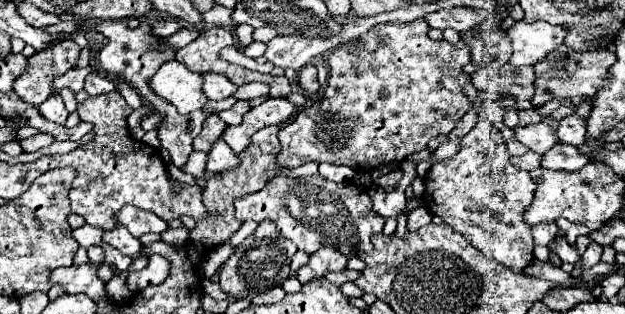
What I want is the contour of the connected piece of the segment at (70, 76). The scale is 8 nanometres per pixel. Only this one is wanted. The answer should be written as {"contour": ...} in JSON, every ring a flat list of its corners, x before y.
{"contour":[[75,67,75,69,67,71,65,75,61,75,53,81,53,93,59,93,61,89,71,89,73,93,83,91,83,81,89,73,91,73,91,67,85,67,85,69]]}

